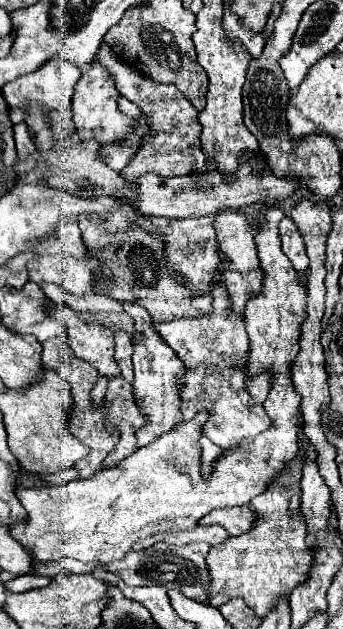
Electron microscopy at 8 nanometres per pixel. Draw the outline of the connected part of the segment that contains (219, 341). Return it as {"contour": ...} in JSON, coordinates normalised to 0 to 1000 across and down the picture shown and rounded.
{"contour":[[[627,429],[627,442],[609,455],[621,467],[615,499],[592,499],[592,506],[522,506],[510,512],[469,512],[446,515],[446,521],[469,541],[510,556],[539,582],[539,595],[522,601],[534,668],[563,665],[580,652],[609,652],[615,665],[598,674],[603,696],[638,712],[679,712],[708,696],[749,693],[778,684],[790,668],[767,645],[743,645],[720,626],[714,595],[703,588],[708,576],[720,572],[720,528],[708,506],[697,499],[673,499],[673,480],[662,480],[650,455],[627,455],[633,445],[638,429]]]}

